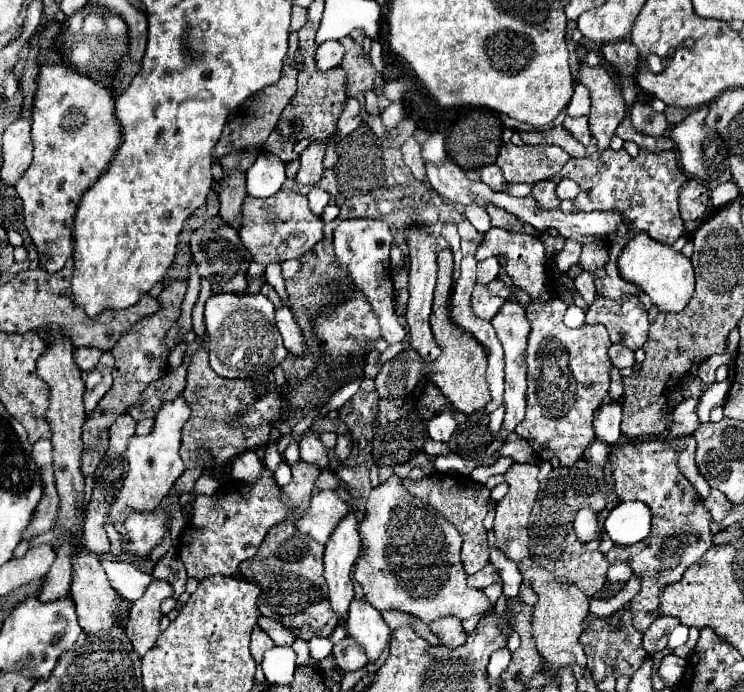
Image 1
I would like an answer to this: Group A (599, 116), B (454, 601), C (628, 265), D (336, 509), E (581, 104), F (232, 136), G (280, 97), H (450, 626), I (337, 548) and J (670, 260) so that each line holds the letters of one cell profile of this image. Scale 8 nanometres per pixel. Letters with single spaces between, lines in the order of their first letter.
A
B
C J
D
E
F G
H
I

